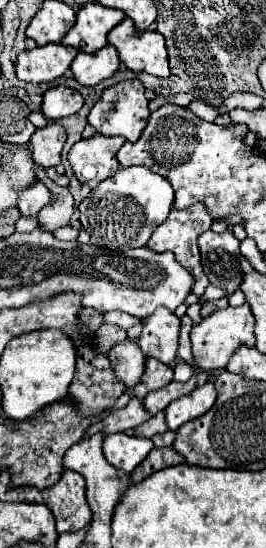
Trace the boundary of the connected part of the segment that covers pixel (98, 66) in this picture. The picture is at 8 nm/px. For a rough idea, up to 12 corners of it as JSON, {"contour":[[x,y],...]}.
{"contour":[[113,45],[93,55],[79,53],[71,63],[83,87],[109,79],[119,69]]}

